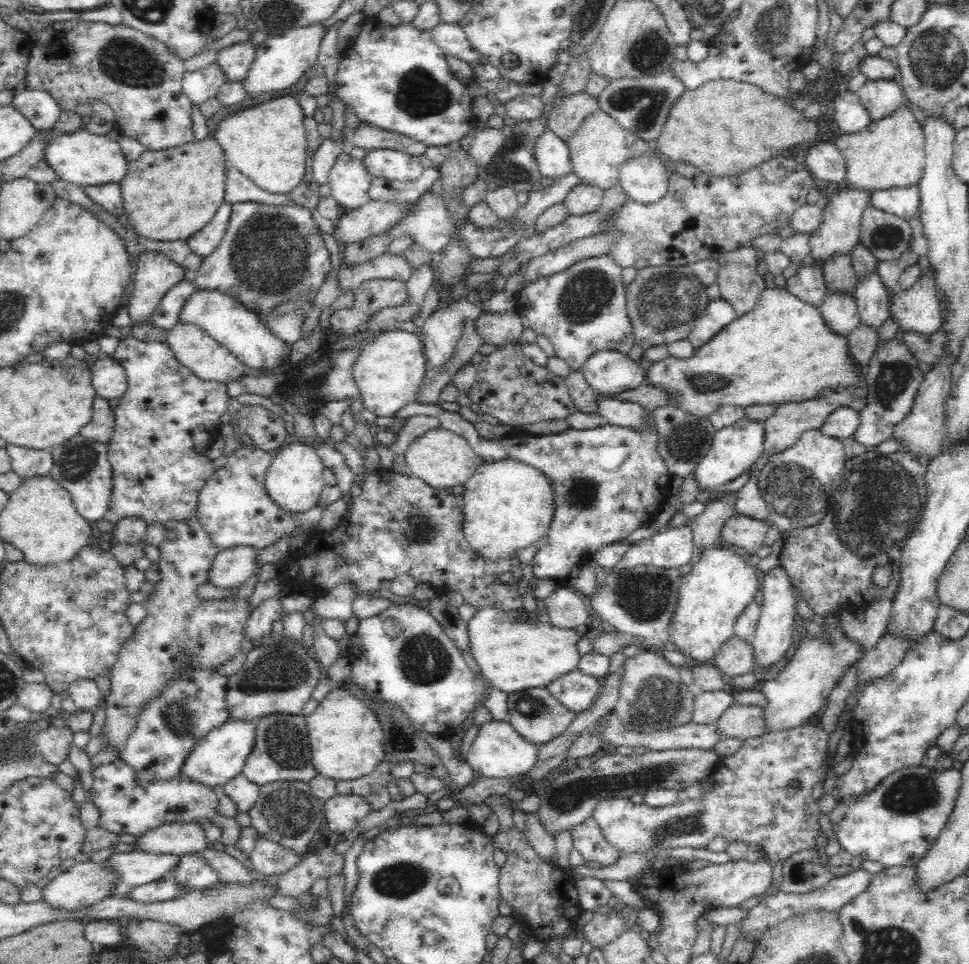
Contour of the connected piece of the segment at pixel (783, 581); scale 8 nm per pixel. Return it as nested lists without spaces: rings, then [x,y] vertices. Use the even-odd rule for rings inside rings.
[[[782,565],[768,570],[762,580],[762,610],[753,640],[753,654],[755,662],[764,670],[769,670],[776,663],[784,659],[790,645],[793,644],[792,636],[796,629],[794,616],[797,615],[797,602],[792,591],[792,583],[786,575]]]

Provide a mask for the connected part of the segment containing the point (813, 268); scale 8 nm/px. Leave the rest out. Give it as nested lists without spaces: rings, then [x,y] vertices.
[[[808,260],[797,270],[796,274],[786,280],[786,289],[800,300],[820,308],[826,296],[826,282],[822,263]]]

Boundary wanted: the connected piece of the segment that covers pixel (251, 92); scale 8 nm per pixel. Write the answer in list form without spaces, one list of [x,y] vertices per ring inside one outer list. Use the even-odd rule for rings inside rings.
[[[323,21],[310,26],[291,28],[282,34],[263,35],[261,43],[255,48],[255,57],[248,74],[242,80],[246,94],[252,97],[260,97],[264,92],[278,95],[282,90],[296,84],[310,66],[317,67],[319,44],[326,31]]]

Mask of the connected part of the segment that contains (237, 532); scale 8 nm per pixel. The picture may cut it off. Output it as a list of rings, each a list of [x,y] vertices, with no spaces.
[[[244,443],[227,456],[224,466],[208,476],[199,492],[197,518],[213,544],[224,549],[237,545],[260,549],[290,534],[298,526],[311,528],[310,534],[317,531],[324,505],[316,505],[306,512],[288,512],[270,498],[265,487],[265,474],[272,460],[272,452]]]

